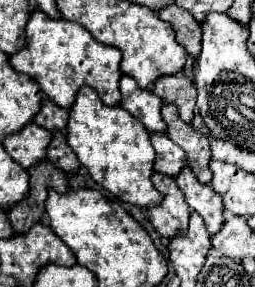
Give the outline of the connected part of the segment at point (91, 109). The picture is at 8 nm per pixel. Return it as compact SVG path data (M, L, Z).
M81 87L75 103L69 109L67 121L67 143L77 155L79 163L89 171L89 175L117 199L133 203L139 207L149 207L161 203L161 193L151 183L155 151L149 143L149 131L131 113L119 105L103 105L97 91L91 87Z

